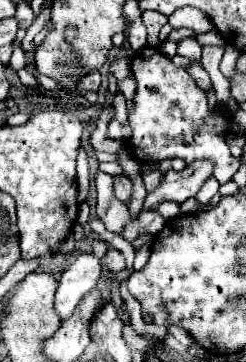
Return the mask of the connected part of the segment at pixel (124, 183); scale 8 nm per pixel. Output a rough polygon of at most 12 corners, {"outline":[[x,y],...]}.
{"outline":[[114,176],[114,194],[128,202],[132,182],[128,176]]}

